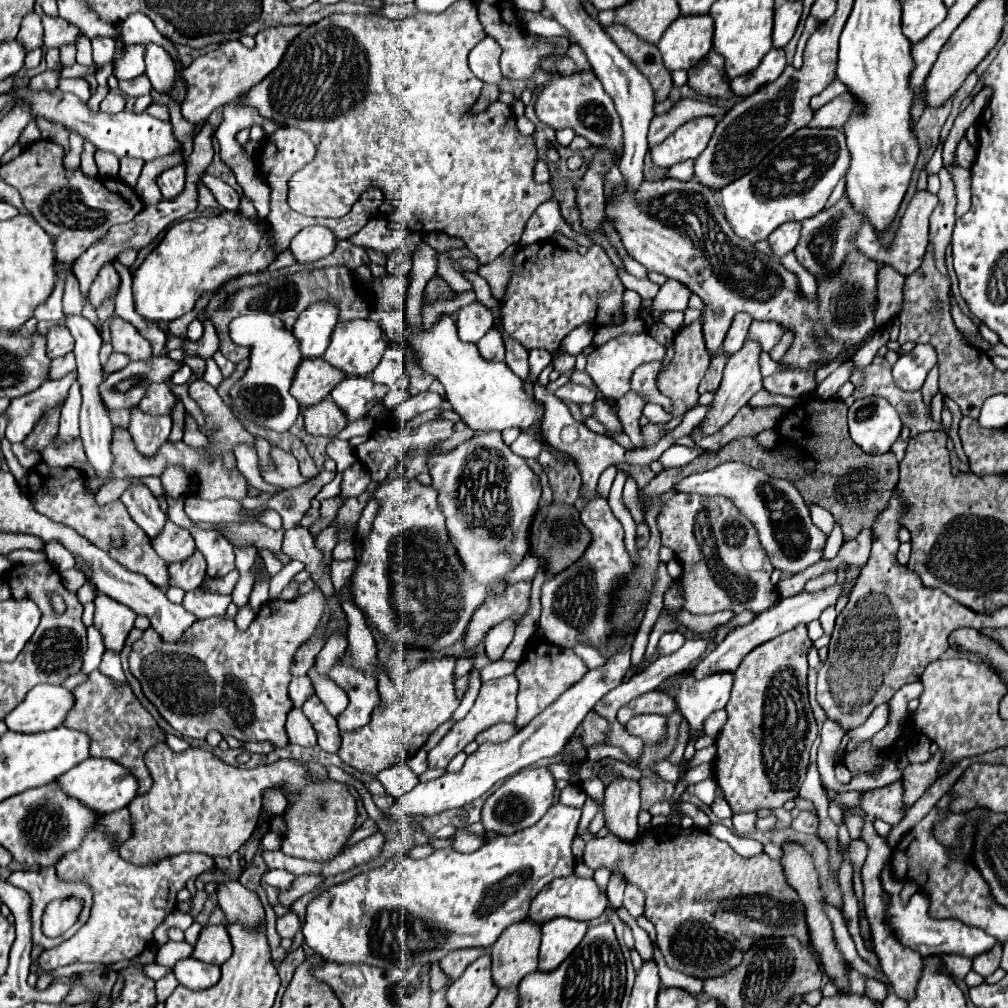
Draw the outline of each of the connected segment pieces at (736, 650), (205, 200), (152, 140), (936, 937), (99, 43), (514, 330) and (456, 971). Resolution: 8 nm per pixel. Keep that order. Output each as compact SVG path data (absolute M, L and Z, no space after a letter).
M834 585L832 589L824 589L824 591L820 591L820 593L806 593L806 591L802 591L802 593L794 595L794 597L782 599L782 601L780 601L778 605L774 605L772 609L760 613L752 623L742 625L742 627L734 629L732 633L728 633L726 639L724 639L722 643L718 643L718 645L694 667L696 677L704 677L704 675L716 673L716 671L734 671L734 669L742 663L742 659L744 659L756 645L766 643L768 639L774 639L776 635L780 635L780 633L784 633L784 631L788 631L788 629L792 629L792 627L796 627L796 625L800 625L800 623L808 625L810 621L818 619L820 613L822 613L826 607L830 607L830 605L836 603L840 591L842 591L842 587Z
M201 180L198 181L198 204L206 208L215 208L220 212L225 211L225 209L220 206L215 200L213 194L210 190L203 184Z
M60 89L52 93L40 93L40 97L32 101L32 113L46 117L50 121L58 121L70 131L78 131L82 137L92 141L98 149L114 153L118 159L134 157L142 161L152 161L180 151L180 141L174 137L170 121L160 121L148 113L128 113L128 111L122 111L118 115L106 115L98 111L96 115L92 115L86 103L82 103L76 95L64 93Z
M888 863L884 867L882 885L884 885L884 891L890 893L890 897L892 897L892 903L890 903L890 909L888 909L888 921L890 921L890 925L894 929L894 933L900 937L900 941L906 947L916 949L922 957L954 953L954 955L974 959L974 957L978 957L982 953L988 953L998 943L996 937L990 937L980 927L968 927L958 919L932 919L932 917L928 917L928 899L926 899L926 895L922 891L914 893L908 905L902 905L900 899L898 899L902 883L892 877L892 871L888 869Z
M96 37L91 40L93 61L96 65L104 65L112 61L114 41L110 37Z
M538 241L520 247L512 255L512 275L500 299L502 325L504 331L528 351L542 347L554 353L560 341L580 325L590 325L592 329L620 325L626 317L622 307L624 291L626 287L618 277L618 269L602 245L592 243L582 255L554 241Z
M474 947L474 949L456 949L452 953L448 953L446 957L440 959L440 967L452 977L452 981L456 977L460 977L460 973L470 965L474 963L478 957L486 955L488 949L482 949L482 947Z

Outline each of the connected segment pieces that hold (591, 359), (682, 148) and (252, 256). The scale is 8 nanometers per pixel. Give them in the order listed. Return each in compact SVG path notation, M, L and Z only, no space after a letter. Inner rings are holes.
M640 333L640 335L620 335L616 339L610 339L608 343L596 347L586 359L586 373L594 379L594 383L598 385L598 389L602 391L604 397L610 397L614 401L618 401L624 393L628 393L630 389L630 377L634 373L634 369L642 363L654 361L654 359L662 359L666 355L666 347L662 347L660 343L656 343L648 333Z
M696 117L678 127L666 141L650 149L652 163L656 167L672 167L686 159L696 159L708 145L716 127L712 117Z
M226 211L218 217L196 217L192 221L180 221L166 231L166 239L162 239L160 245L136 269L132 277L134 309L148 323L170 323L188 313L202 293L216 291L224 281L230 281L238 275L264 271L272 261L272 249L268 249L268 227L260 225L258 217L244 221L240 213Z

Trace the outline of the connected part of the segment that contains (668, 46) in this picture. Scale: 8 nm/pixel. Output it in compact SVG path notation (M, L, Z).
M710 15L678 17L664 31L658 49L668 71L688 71L712 49L714 23Z

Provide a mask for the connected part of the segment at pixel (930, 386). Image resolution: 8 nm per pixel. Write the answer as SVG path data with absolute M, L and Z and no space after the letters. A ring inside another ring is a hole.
M938 365L934 366L933 369L928 373L924 385L921 388L923 401L927 407L931 406L932 398L939 392L939 371Z

